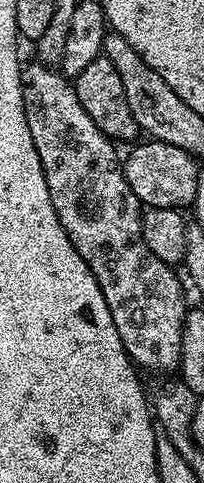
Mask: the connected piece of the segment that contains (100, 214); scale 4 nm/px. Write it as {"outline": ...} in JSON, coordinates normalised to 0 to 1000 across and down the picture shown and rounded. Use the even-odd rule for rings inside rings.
{"outline":[[[162,130],[167,135],[127,135],[108,145],[108,203],[118,205],[118,230],[137,246],[137,271],[157,271],[157,296],[176,304],[176,313],[196,321],[196,337],[216,354],[216,371],[235,379],[235,404],[255,404],[255,429],[275,437],[275,445],[294,453],[294,470],[314,470],[314,478],[333,487],[333,495],[353,503],[353,511],[373,511],[373,520],[392,528],[392,536],[412,536],[412,545],[451,561],[461,584],[490,594],[490,602],[510,611],[510,627],[529,627],[529,644],[549,644],[549,669],[569,669],[569,685],[588,685],[588,702],[618,720],[618,733],[637,737],[637,745],[657,749],[681,766],[740,764],[755,772],[833,772],[873,764],[882,752],[882,710],[892,708],[892,679],[902,677],[902,660],[922,646],[922,629],[912,631],[912,607],[892,600],[897,576],[868,573],[858,551],[804,545],[784,536],[765,536],[765,528],[745,528],[745,520],[725,520],[725,511],[696,493],[696,445],[706,427],[681,416],[676,406],[637,398],[618,362],[608,356],[603,335],[588,331],[588,317],[569,311],[564,294],[534,284],[515,284],[490,271],[490,263],[471,263],[471,255],[451,255],[451,246],[431,238],[431,230],[412,230],[412,222],[392,213],[392,205],[373,197],[358,174],[279,141],[201,130]]]}

